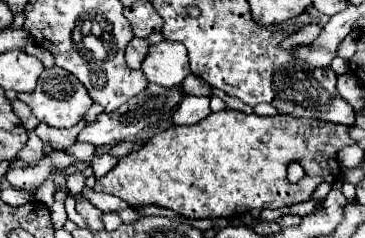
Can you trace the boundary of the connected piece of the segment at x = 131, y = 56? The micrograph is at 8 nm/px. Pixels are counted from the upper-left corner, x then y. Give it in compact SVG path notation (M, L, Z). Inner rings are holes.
M137 37L131 39L127 49L125 49L125 63L131 69L141 69L141 61L145 59L147 49L149 49L149 41L147 39L137 39Z

